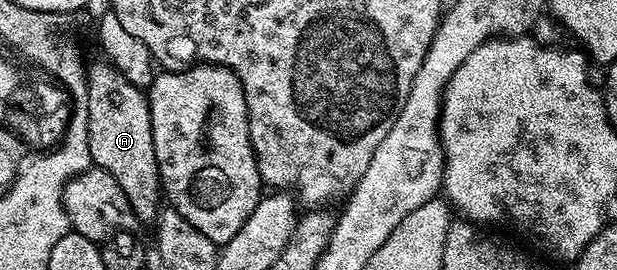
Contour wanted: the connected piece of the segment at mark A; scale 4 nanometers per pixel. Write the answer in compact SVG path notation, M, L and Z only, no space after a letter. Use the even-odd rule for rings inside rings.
M109 61L95 63L86 68L87 73L87 136L89 137L89 153L92 164L98 170L109 173L117 185L121 185L121 193L129 197L133 211L139 218L140 224L154 224L159 218L161 210L161 184L159 182L159 166L157 153L153 149L153 121L151 107L147 103L144 88L133 85Z

